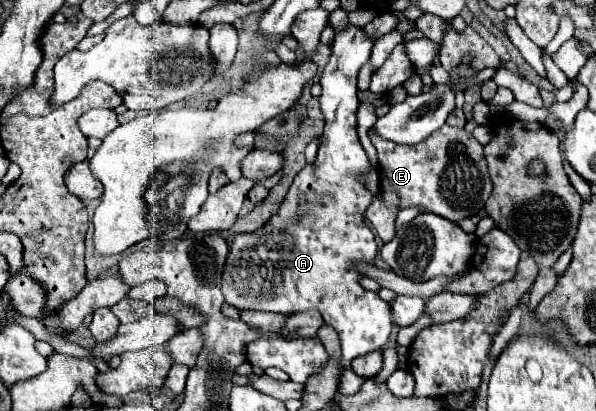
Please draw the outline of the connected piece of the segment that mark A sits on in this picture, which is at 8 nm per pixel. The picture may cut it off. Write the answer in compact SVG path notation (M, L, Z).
M349 25L347 31L335 35L329 63L325 65L319 79L323 87L319 107L325 117L325 131L321 135L317 159L305 165L295 175L279 213L263 229L235 235L221 283L225 303L233 305L235 309L259 309L287 315L307 309L319 309L324 322L330 324L338 333L345 365L349 365L358 356L383 349L391 333L389 305L377 293L365 291L359 285L361 275L355 271L355 261L363 259L367 263L373 263L377 253L375 235L363 221L363 213L367 209L367 203L371 203L373 195L357 181L357 173L369 171L369 159L357 137L357 73L369 61L371 47L373 41L367 39L365 33L355 25Z

